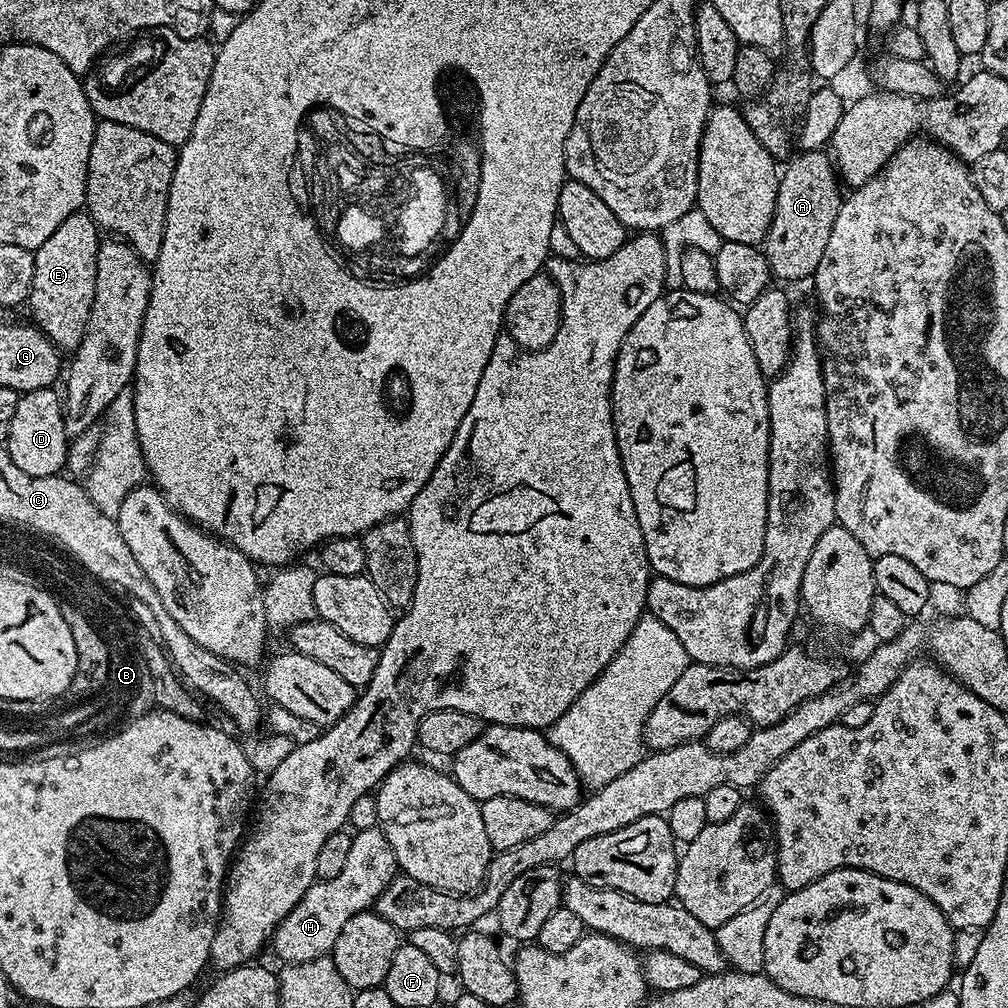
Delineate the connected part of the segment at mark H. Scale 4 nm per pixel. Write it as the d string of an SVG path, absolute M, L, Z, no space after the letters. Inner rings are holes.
M379 827L356 832L350 842L350 854L346 867L335 878L317 880L302 894L298 906L282 918L282 922L272 934L270 948L285 965L301 964L317 960L320 956L329 955L338 938L342 934L342 926L354 914L369 911L377 898L390 886L390 882L398 874L394 850L390 850L390 842L386 842Z

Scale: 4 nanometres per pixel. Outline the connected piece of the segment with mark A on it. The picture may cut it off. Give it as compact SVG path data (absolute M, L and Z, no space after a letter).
M824 150L801 151L799 155L793 155L787 161L788 169L779 173L774 218L770 222L770 230L764 233L762 251L768 269L777 281L815 277L842 199L842 184L831 155Z

